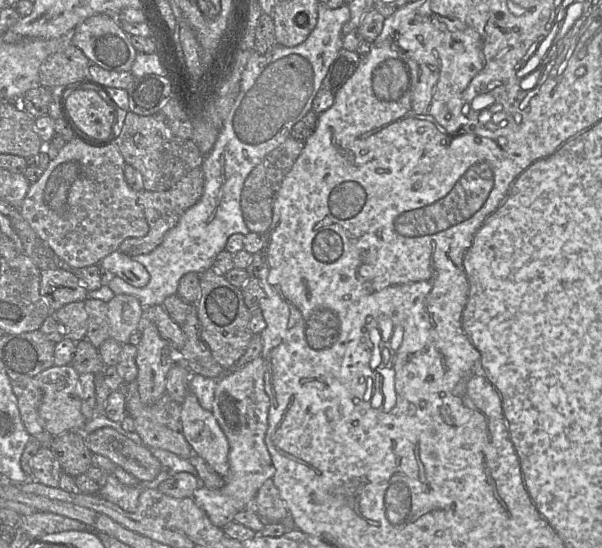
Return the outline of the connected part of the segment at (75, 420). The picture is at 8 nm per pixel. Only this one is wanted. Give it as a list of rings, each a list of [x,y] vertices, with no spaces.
[[[71,365],[52,366],[36,375],[41,390],[39,417],[43,427],[54,437],[68,431],[80,431],[88,422],[82,414],[82,387],[80,374]]]

